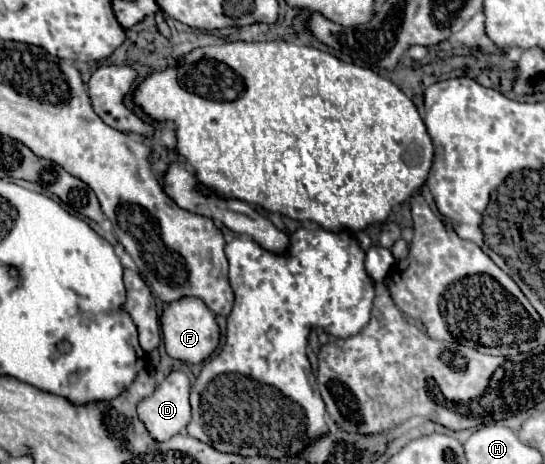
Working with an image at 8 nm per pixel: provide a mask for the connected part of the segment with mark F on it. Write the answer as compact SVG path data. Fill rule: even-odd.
M182 298L178 302L168 304L164 308L162 318L162 336L166 338L166 352L170 358L182 360L186 364L202 364L220 344L220 328L214 318L214 314L208 310L208 306L198 298Z

